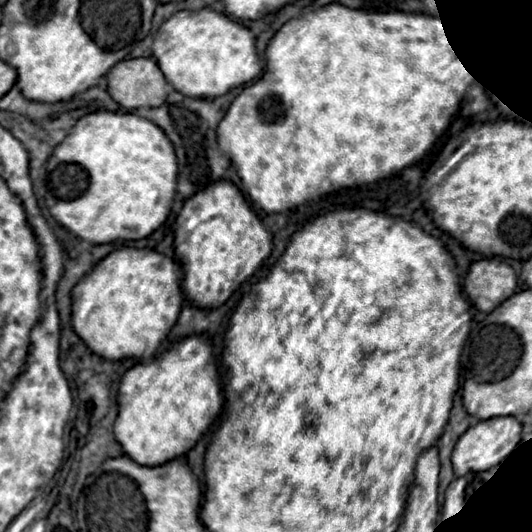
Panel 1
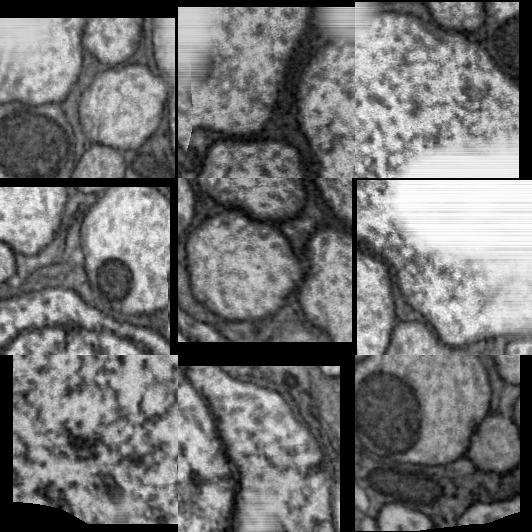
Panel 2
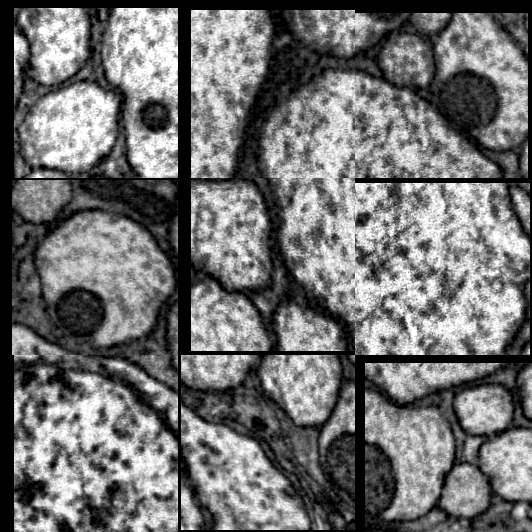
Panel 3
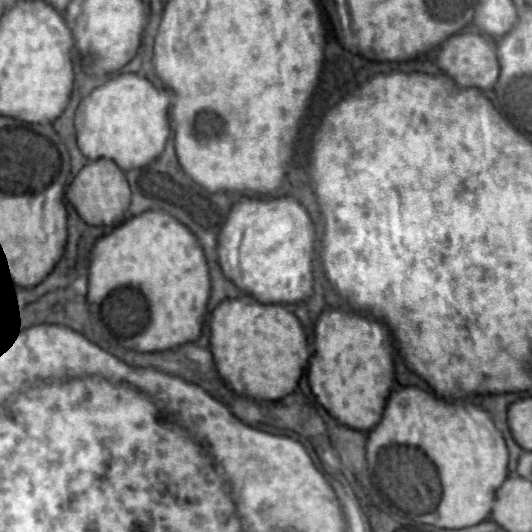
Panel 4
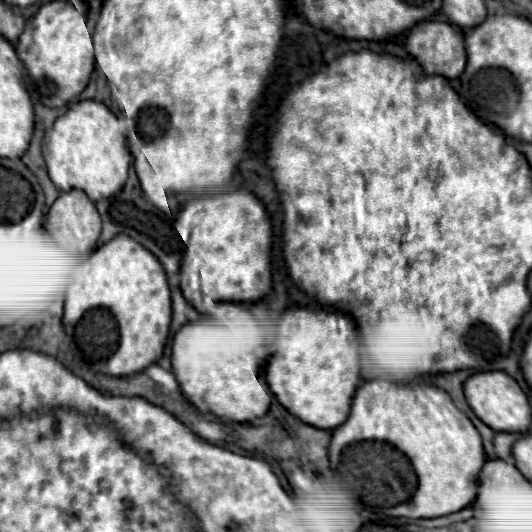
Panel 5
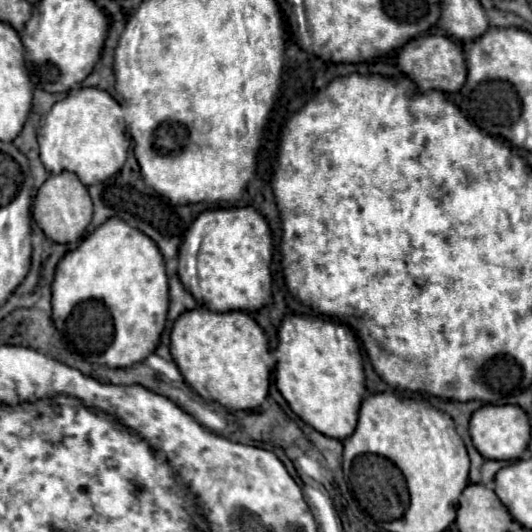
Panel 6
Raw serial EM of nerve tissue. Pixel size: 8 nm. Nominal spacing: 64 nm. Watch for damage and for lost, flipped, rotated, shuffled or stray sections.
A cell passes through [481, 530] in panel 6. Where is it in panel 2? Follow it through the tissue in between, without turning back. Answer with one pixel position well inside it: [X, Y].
[497, 446]

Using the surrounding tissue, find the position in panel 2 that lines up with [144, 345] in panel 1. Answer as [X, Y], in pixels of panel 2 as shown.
[285, 275]

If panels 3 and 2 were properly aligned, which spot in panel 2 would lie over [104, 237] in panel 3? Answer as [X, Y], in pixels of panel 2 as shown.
[140, 209]

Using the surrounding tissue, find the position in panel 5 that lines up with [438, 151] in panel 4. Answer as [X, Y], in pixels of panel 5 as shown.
[403, 137]

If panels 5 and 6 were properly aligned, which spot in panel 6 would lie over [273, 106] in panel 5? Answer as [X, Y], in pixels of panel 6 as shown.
[274, 132]

